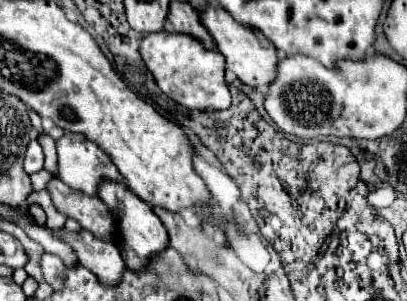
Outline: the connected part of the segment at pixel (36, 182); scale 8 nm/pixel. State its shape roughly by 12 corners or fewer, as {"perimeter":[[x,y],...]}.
{"perimeter":[[46,168],[34,172],[32,186],[34,190],[42,190],[52,176]]}

